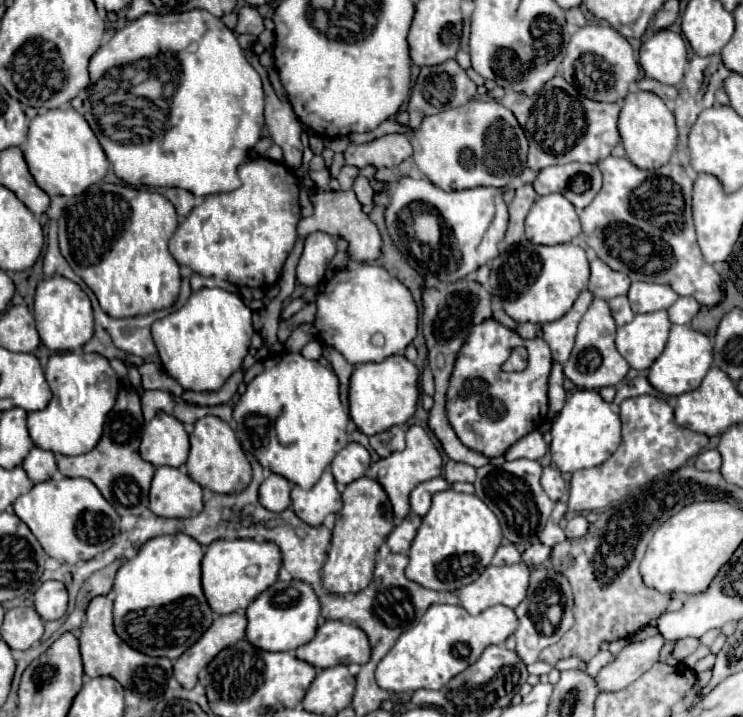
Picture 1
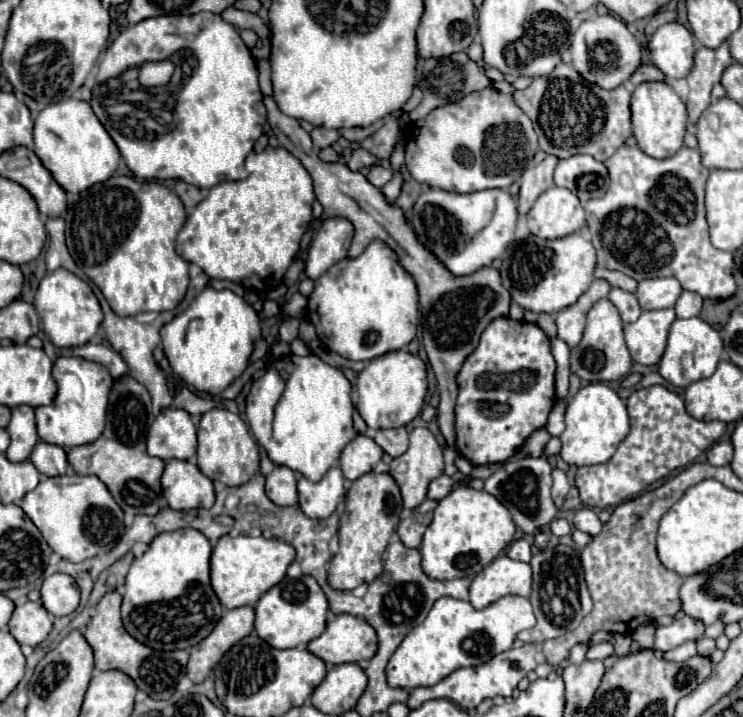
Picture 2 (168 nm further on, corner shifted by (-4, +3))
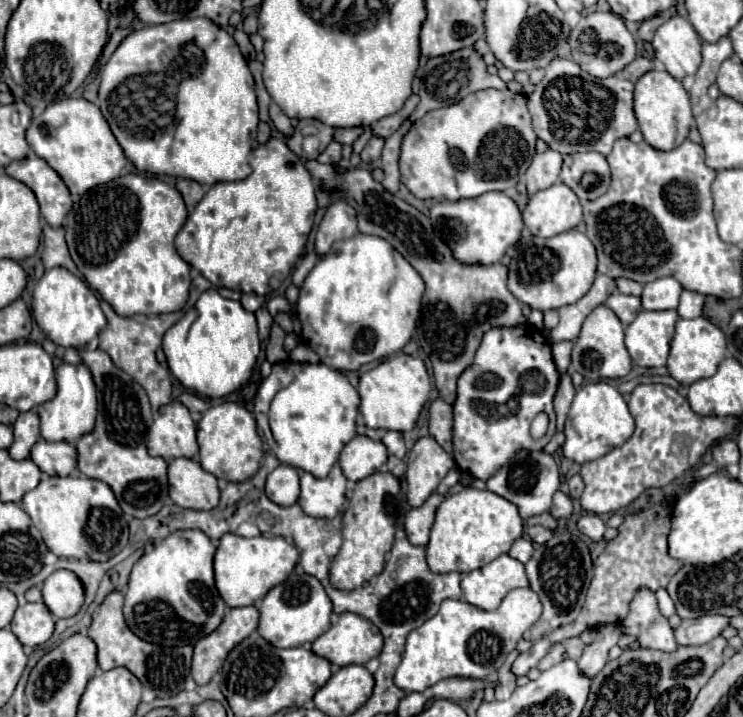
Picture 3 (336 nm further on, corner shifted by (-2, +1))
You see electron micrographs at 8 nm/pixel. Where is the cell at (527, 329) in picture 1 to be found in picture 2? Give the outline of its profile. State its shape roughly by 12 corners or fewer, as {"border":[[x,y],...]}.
{"border":[[542,313],[538,325],[550,339],[556,337],[552,315]]}

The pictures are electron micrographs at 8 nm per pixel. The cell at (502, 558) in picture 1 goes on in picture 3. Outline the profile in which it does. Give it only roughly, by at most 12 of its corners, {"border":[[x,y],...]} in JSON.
{"border":[[530,539],[514,541],[508,555],[526,563],[534,553]]}

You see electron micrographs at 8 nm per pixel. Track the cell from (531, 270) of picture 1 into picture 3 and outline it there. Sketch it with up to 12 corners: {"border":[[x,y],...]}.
{"border":[[583,221],[516,247],[508,289],[530,309],[572,305],[592,287]]}

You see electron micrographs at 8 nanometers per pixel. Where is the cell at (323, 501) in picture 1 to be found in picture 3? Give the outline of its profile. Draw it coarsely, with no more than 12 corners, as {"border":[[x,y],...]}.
{"border":[[334,465],[326,479],[300,475],[298,505],[334,519],[346,499],[346,477]]}

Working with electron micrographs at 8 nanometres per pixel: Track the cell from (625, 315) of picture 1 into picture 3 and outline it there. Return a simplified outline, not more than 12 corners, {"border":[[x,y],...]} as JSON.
{"border":[[614,293],[604,303],[624,327],[642,311],[640,297]]}

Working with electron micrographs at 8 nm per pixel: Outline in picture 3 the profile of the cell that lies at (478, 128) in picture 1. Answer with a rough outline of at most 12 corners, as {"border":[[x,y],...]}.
{"border":[[486,89],[402,141],[420,199],[516,187],[536,147],[526,97]]}

